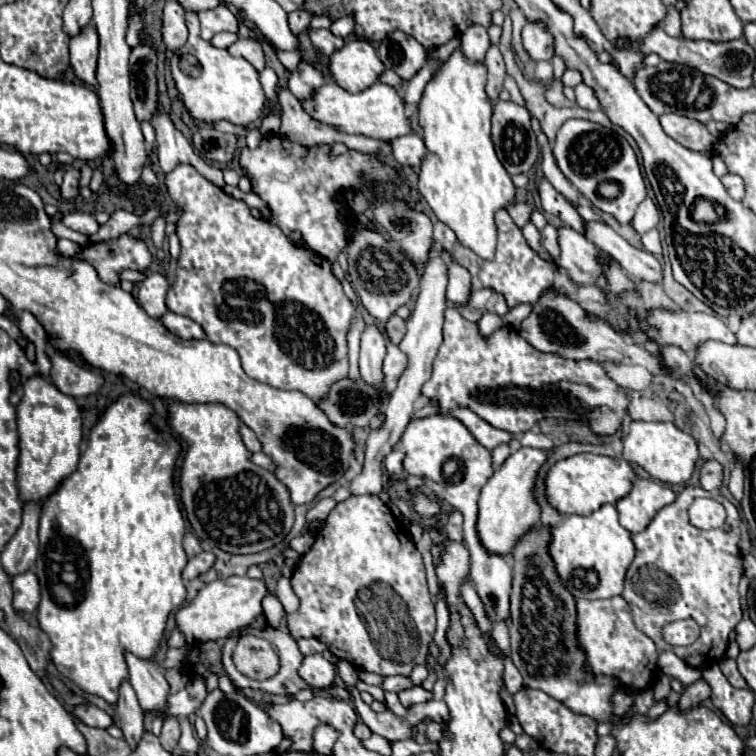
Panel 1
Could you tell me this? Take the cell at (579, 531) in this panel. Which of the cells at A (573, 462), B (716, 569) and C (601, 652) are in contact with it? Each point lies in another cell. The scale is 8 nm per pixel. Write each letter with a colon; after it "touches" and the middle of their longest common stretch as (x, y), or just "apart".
A: touches (591, 512)
B: touches (629, 564)
C: touches (598, 598)

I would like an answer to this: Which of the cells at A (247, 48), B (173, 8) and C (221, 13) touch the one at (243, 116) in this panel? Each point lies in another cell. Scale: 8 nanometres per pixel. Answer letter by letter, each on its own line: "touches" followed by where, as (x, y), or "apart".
A: touches (244, 58)
B: touches (186, 40)
C: touches (201, 34)

